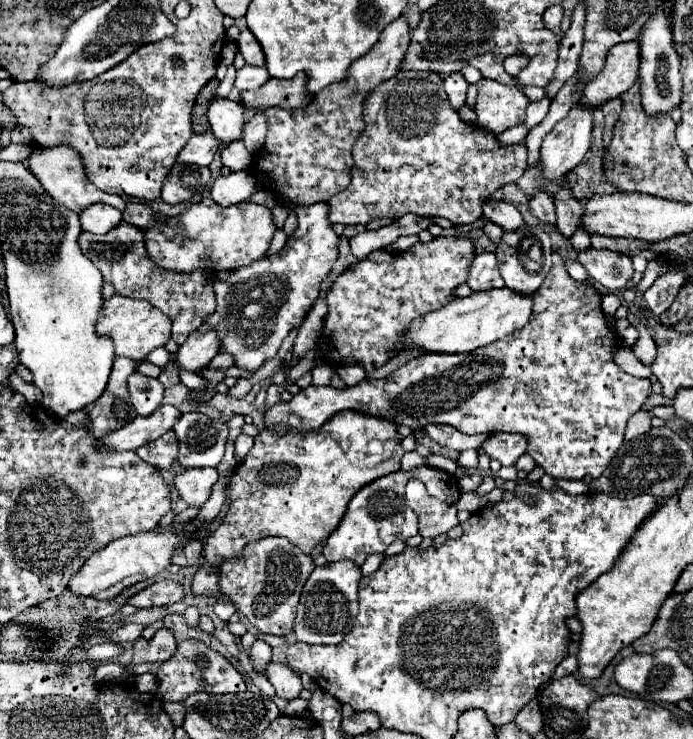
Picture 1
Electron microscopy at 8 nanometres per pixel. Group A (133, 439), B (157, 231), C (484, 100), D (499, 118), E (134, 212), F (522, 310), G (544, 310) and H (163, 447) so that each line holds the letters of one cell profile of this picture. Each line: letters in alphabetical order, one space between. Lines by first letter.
A
B E
C D
F
G
H

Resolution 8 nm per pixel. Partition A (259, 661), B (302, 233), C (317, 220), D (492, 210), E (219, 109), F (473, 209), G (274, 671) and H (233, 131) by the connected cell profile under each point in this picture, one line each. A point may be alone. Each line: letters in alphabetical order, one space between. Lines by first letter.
A
B C
D
E H
F
G

